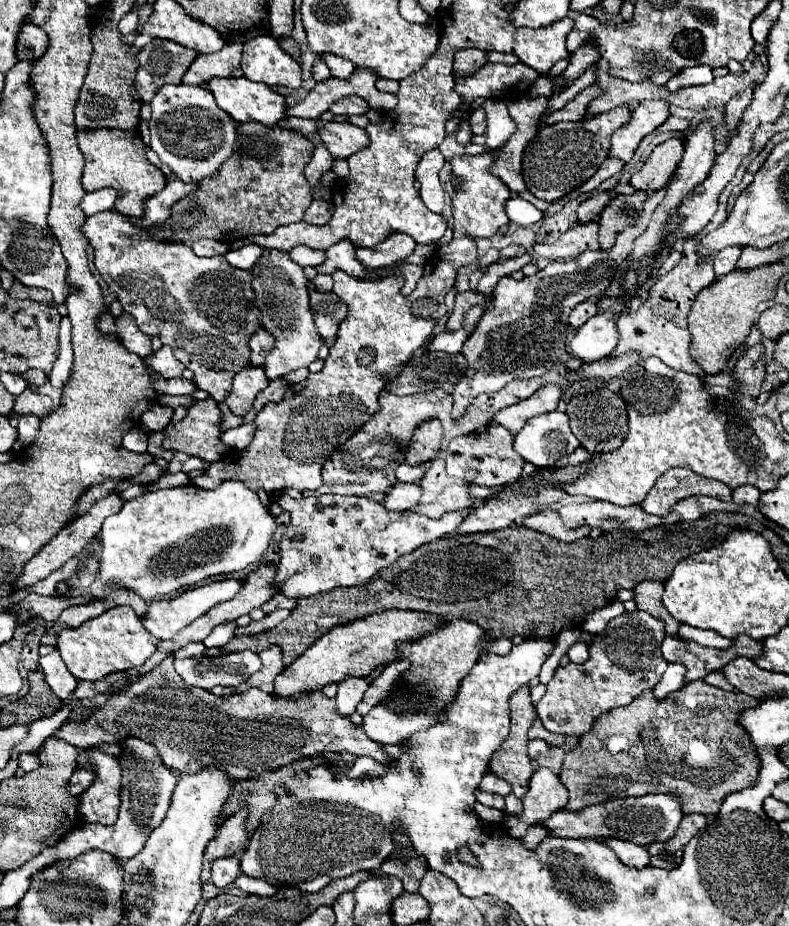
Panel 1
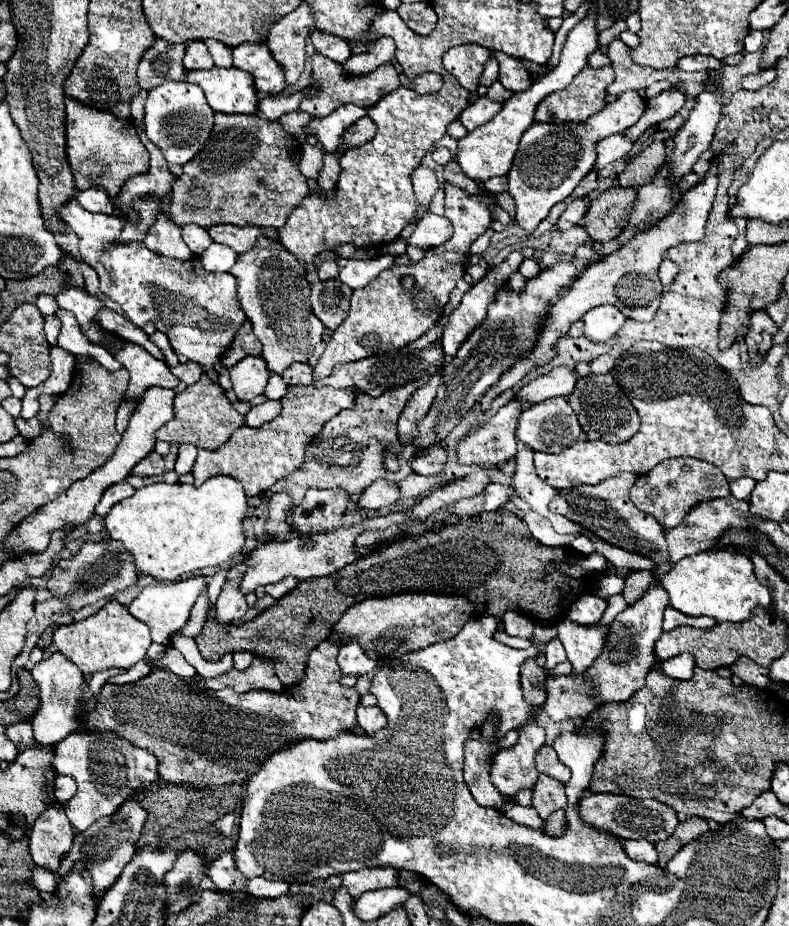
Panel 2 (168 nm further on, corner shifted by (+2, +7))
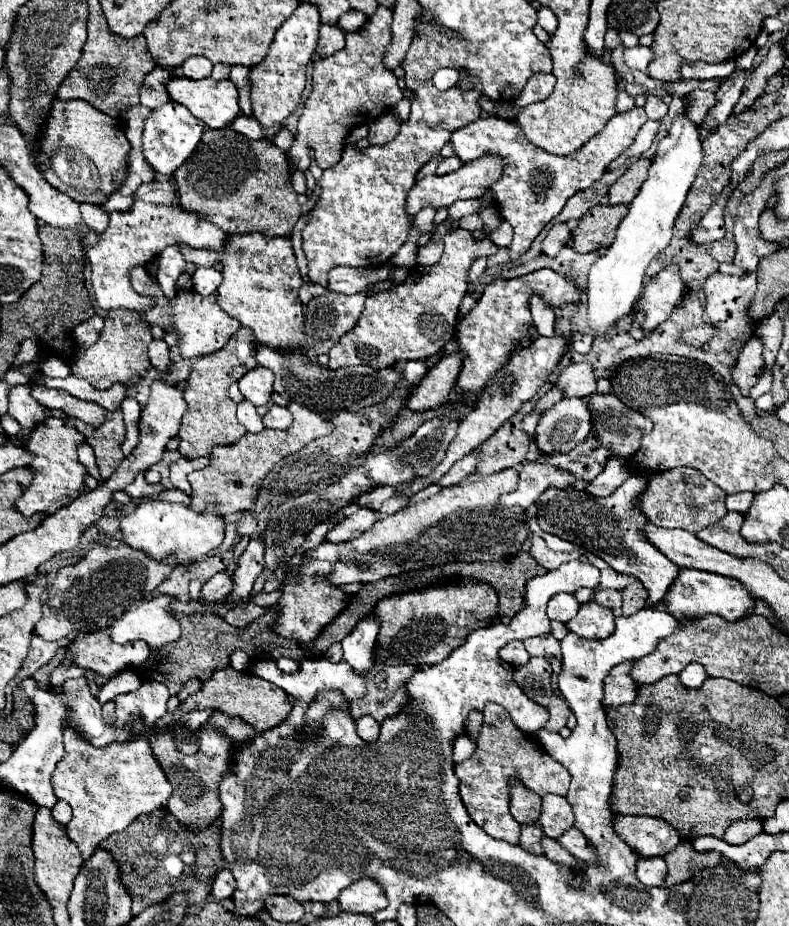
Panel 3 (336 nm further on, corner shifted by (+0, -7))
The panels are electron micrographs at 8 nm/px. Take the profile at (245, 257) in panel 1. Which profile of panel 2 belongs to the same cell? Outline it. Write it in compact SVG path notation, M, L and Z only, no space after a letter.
M210 244L198 258L206 272L228 272L236 262L236 252L222 244Z

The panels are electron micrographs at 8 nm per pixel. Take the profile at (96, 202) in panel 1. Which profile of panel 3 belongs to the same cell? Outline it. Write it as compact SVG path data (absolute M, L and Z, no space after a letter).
M80 204L80 210L82 210L82 216L84 216L84 222L90 228L94 228L96 232L106 230L108 220L110 220L108 212L104 212L100 206L94 206L94 204Z

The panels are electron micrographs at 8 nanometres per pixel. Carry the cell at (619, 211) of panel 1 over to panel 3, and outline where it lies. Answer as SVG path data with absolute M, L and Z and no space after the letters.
M594 206L578 222L572 232L572 248L580 254L608 248L612 244L616 226L628 214L628 206Z

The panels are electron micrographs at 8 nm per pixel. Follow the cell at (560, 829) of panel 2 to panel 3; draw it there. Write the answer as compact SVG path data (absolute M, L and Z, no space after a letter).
M576 828L566 830L566 832L558 838L558 842L560 842L562 848L566 848L574 858L578 858L578 860L582 860L582 862L594 862L594 858L596 858L592 846L590 846L588 840L584 838L584 834L580 834L580 830L576 830Z

